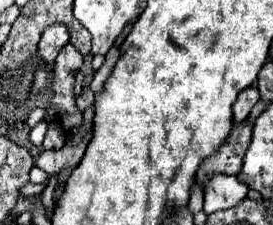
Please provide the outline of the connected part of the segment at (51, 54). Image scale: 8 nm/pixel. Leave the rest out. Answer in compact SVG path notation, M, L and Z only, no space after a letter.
M51 24L45 28L41 40L39 40L39 58L45 64L53 64L59 50L69 42L69 32L63 24Z

